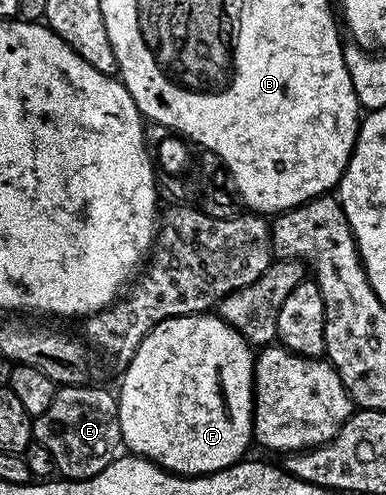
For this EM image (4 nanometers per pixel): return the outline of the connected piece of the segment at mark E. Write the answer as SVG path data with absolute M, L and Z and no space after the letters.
M60 386L53 397L53 405L33 419L34 442L45 445L45 449L53 453L56 472L64 479L88 479L101 473L121 447L119 400L105 388L91 386Z

